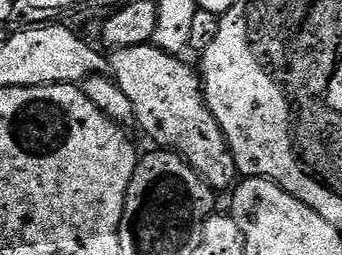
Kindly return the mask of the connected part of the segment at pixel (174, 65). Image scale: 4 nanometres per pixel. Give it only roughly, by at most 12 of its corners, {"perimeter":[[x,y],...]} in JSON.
{"perimeter":[[155,44],[112,50],[135,125],[227,191],[236,161],[199,73]]}

